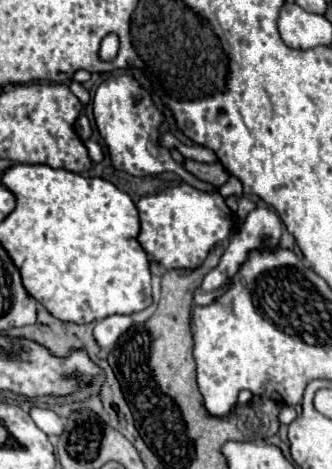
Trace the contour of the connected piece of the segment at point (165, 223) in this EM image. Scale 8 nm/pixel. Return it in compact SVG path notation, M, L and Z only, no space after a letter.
M187 184L165 188L159 194L141 196L137 210L141 218L137 242L147 252L151 262L157 262L167 270L197 268L207 258L209 250L217 242L225 240L233 230L233 214L225 200L217 192L205 194Z

